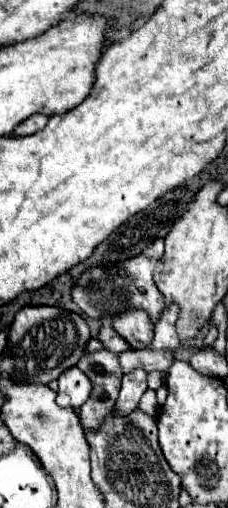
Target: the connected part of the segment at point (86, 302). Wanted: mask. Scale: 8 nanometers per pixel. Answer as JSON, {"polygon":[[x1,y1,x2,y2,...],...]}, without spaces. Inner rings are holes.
{"polygon":[[156,240,154,244,150,244,140,256,130,258,126,262,118,262,114,266,108,268,92,268,88,272,84,272,78,280,78,284,72,288,72,300,74,304,88,316,98,320,100,316,104,318,104,314,108,318,114,318,116,314,124,312,126,308,144,308,152,322,158,320,158,312,162,312,164,308,164,296,160,290,156,290,156,282,154,282,154,268,158,264,158,260,162,260,162,252,164,252,164,240]]}

